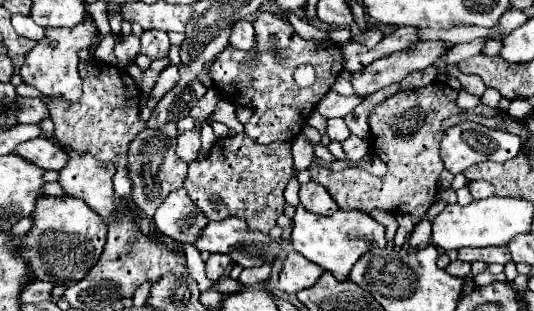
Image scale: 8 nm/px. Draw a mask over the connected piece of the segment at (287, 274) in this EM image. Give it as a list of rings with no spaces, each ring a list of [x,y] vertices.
[[[290,251],[286,255],[278,287],[280,287],[280,291],[292,295],[292,293],[298,293],[302,289],[312,287],[322,273],[324,273],[322,267],[316,267],[314,263],[308,263],[308,259],[304,259],[300,253]]]

